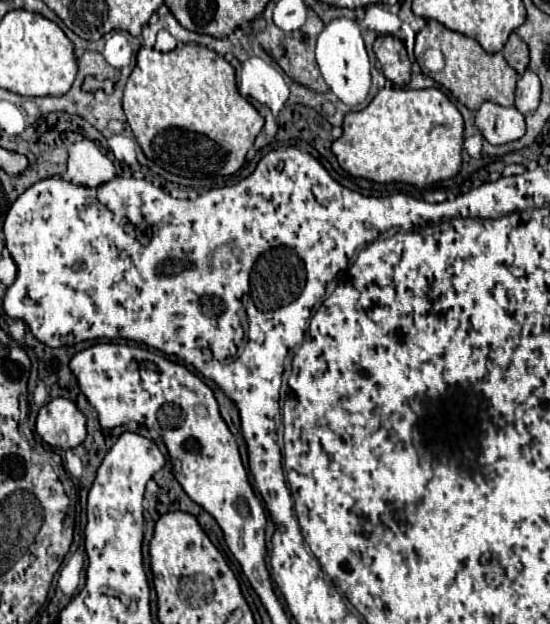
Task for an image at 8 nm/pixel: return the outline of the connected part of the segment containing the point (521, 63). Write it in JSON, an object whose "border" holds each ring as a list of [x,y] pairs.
{"border":[[[512,34],[512,36],[508,38],[502,54],[504,54],[506,62],[508,62],[518,74],[524,74],[524,72],[526,72],[528,62],[530,62],[530,56],[528,56],[528,46],[526,46],[526,42],[524,42],[520,36]]]}

